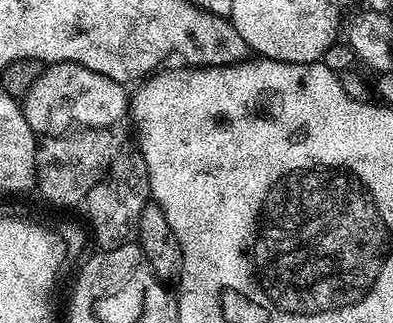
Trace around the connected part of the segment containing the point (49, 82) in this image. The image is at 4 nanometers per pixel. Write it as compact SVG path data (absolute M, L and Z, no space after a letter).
M54 62L43 68L29 93L22 99L23 115L29 128L36 136L62 136L76 128L101 130L115 128L115 125L129 114L129 94L126 94L124 83L109 80L109 76L91 78L92 70L76 62Z

